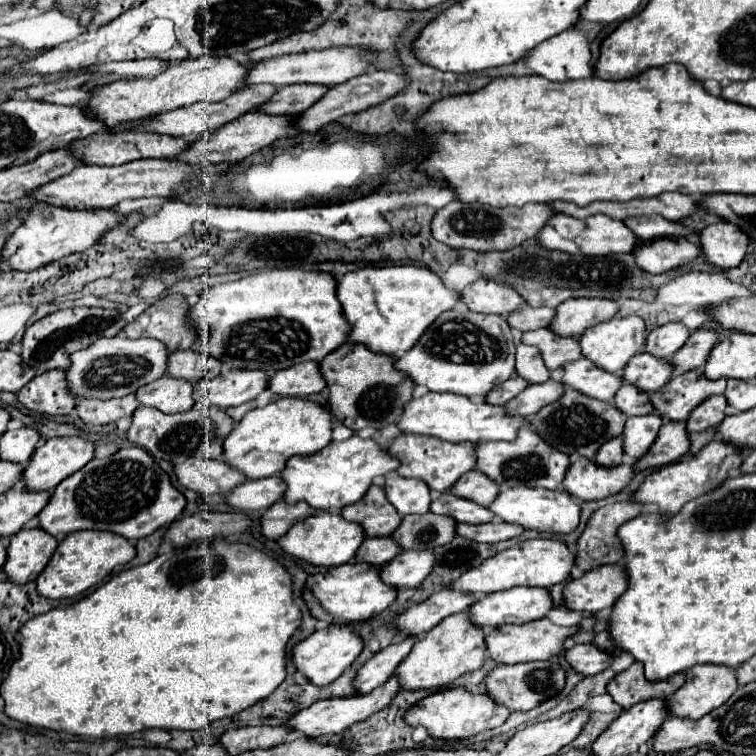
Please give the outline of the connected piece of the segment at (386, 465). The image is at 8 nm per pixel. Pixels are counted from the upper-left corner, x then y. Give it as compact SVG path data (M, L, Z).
M349 437L341 443L329 443L325 449L305 455L291 457L281 471L281 479L287 483L283 495L285 503L305 501L315 511L341 511L345 505L357 503L369 489L373 477L385 475L397 469L397 459L389 457L373 439Z

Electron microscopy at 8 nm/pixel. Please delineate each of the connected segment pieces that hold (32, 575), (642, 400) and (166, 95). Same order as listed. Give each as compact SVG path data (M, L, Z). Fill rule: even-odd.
M39 527L29 531L19 531L9 541L3 573L15 585L35 581L37 575L49 563L57 543L59 541L53 535L41 531Z
M625 383L625 387L621 387L615 393L615 407L627 417L633 415L647 415L653 413L653 407L649 407L649 395L637 391L635 387L629 387L629 383Z
M199 57L181 61L175 67L169 67L161 75L153 79L119 79L109 85L97 87L93 91L91 101L85 105L87 111L91 111L97 119L101 119L107 127L113 127L117 123L151 117L163 111L173 111L179 107L193 105L197 101L221 101L233 95L235 91L243 89L245 75L249 71L247 63L237 63L231 57L213 59L213 57Z

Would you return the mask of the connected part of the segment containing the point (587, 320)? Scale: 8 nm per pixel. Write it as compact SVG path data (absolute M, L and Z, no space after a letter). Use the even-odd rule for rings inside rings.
M567 299L555 309L549 331L561 337L581 337L587 327L613 319L617 303L611 299Z

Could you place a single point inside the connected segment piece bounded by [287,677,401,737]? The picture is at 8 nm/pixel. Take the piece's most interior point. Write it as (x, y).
(331, 716)

